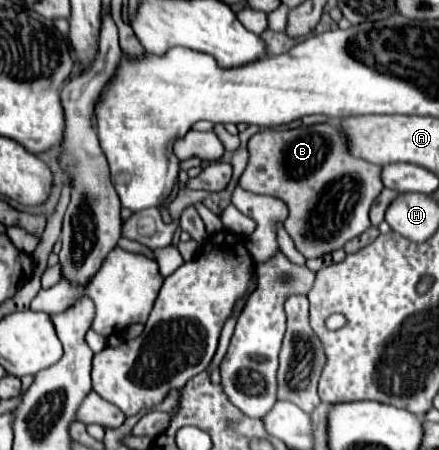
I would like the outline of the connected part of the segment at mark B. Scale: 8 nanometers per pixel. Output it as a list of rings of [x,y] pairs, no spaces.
[[[320,123],[288,131],[262,129],[250,137],[248,153],[250,159],[240,177],[240,187],[286,199],[290,211],[286,231],[306,259],[332,253],[370,227],[368,211],[384,189],[380,167],[352,157],[338,127]]]

